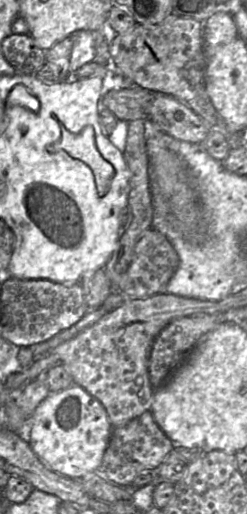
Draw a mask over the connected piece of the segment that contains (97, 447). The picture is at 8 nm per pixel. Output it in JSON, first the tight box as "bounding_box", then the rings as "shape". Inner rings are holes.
{"bounding_box":[30,384,113,479],"shape":[[[74,384],[61,392],[50,393],[33,414],[30,446],[37,457],[51,470],[71,479],[82,479],[99,470],[109,445],[113,426],[102,403],[84,388]]]}

